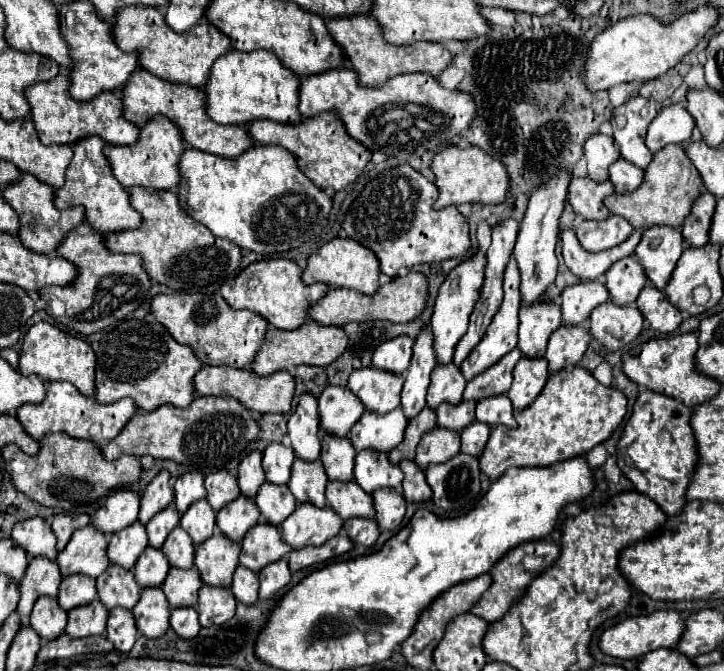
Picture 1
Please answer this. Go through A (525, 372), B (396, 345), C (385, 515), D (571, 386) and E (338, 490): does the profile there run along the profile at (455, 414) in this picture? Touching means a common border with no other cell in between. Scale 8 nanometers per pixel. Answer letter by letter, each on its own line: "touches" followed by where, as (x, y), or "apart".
A: apart
B: apart
C: apart
D: apart
E: apart

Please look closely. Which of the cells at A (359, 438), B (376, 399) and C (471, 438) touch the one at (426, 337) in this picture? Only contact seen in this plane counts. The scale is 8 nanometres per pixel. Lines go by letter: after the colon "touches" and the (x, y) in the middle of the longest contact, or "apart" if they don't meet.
A: touches (403, 413)
B: touches (401, 390)
C: apart

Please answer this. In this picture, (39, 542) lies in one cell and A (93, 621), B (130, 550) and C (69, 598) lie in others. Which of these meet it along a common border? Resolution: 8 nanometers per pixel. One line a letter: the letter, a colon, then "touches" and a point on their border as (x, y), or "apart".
A: apart
B: apart
C: apart

